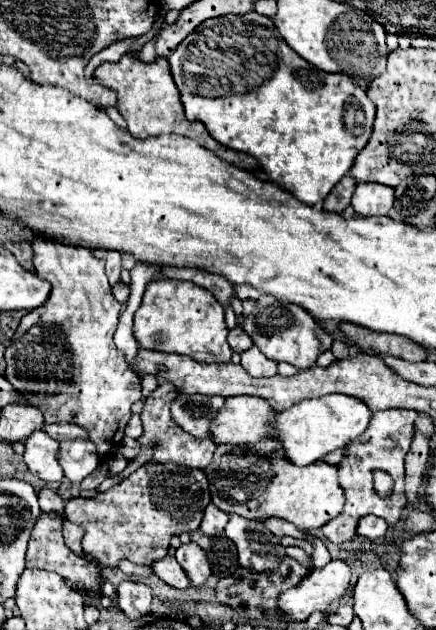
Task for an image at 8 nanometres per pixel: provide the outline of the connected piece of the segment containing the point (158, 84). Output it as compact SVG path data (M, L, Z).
M123 54L123 58L119 62L103 62L95 70L95 80L117 92L117 110L125 118L127 130L133 136L147 138L147 136L159 136L159 134L175 132L175 134L183 134L183 136L189 136L193 140L199 140L215 156L223 158L223 160L227 160L239 168L253 170L259 166L255 158L251 158L243 152L235 152L235 150L219 144L217 140L213 140L201 122L189 122L185 118L183 104L179 100L179 90L175 86L175 80L171 78L171 66L169 66L167 58L157 58L155 62L147 64L133 54Z

